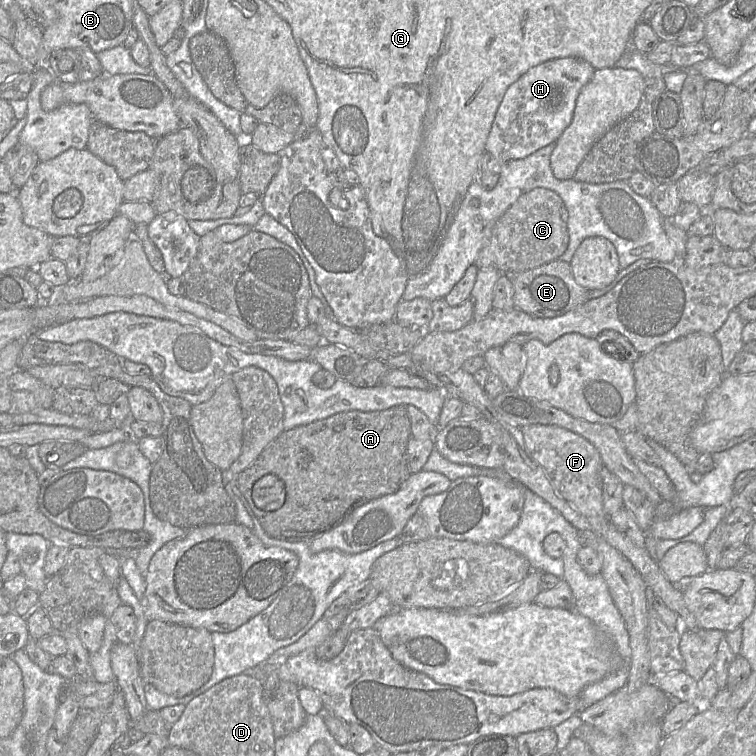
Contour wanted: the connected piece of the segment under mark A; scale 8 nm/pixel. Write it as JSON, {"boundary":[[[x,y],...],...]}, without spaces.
{"boundary":[[[398,405],[382,411],[347,411],[307,425],[284,430],[272,441],[248,468],[238,475],[239,490],[246,499],[253,514],[258,519],[263,530],[271,537],[284,541],[309,541],[316,535],[332,528],[349,513],[369,501],[398,491],[412,474],[408,468],[407,448],[411,438],[411,421],[407,410],[408,405]]]}

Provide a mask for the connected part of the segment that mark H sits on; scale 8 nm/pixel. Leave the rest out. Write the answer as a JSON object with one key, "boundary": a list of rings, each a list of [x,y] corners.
{"boundary":[[[574,57],[552,59],[530,68],[506,90],[487,137],[485,151],[505,163],[525,158],[555,143],[571,124],[577,97],[594,71],[587,61]]]}

